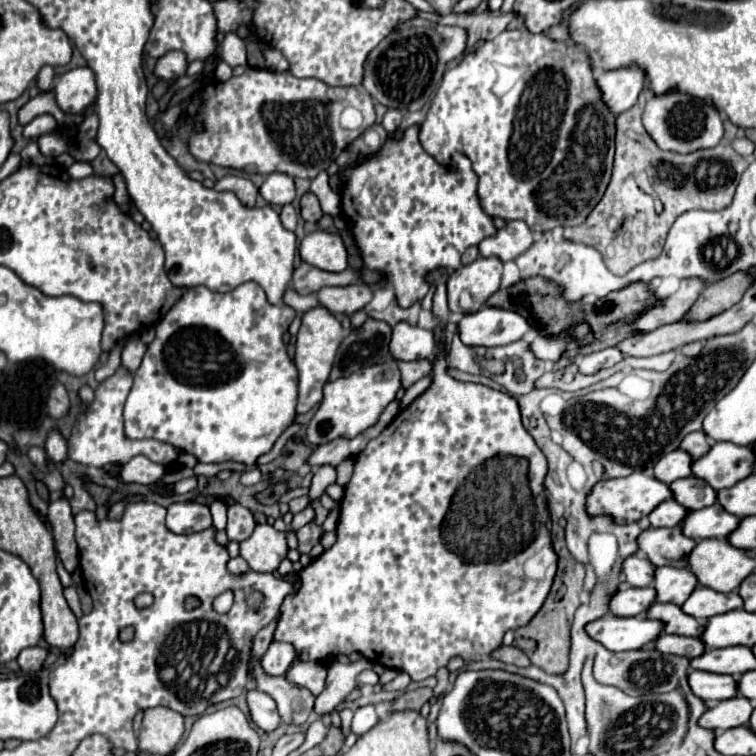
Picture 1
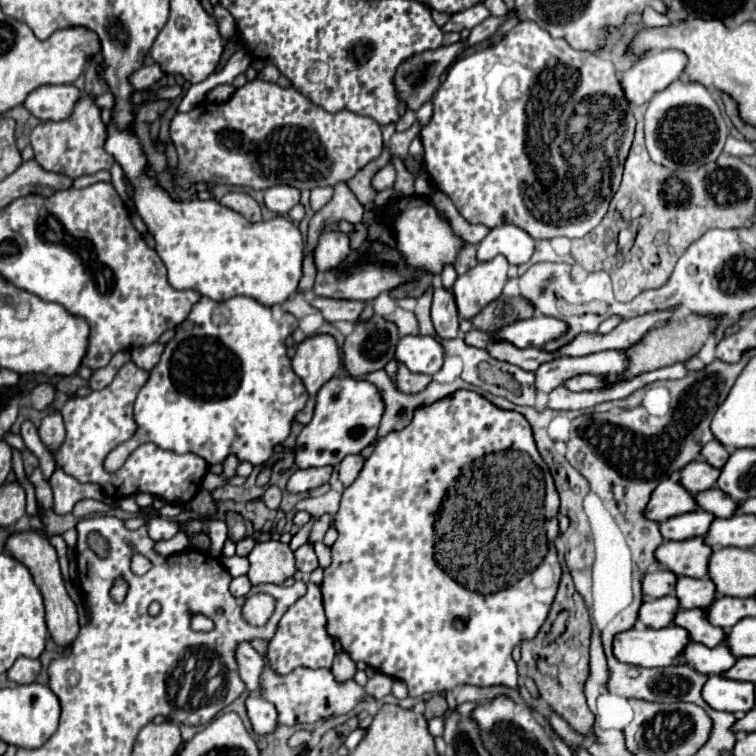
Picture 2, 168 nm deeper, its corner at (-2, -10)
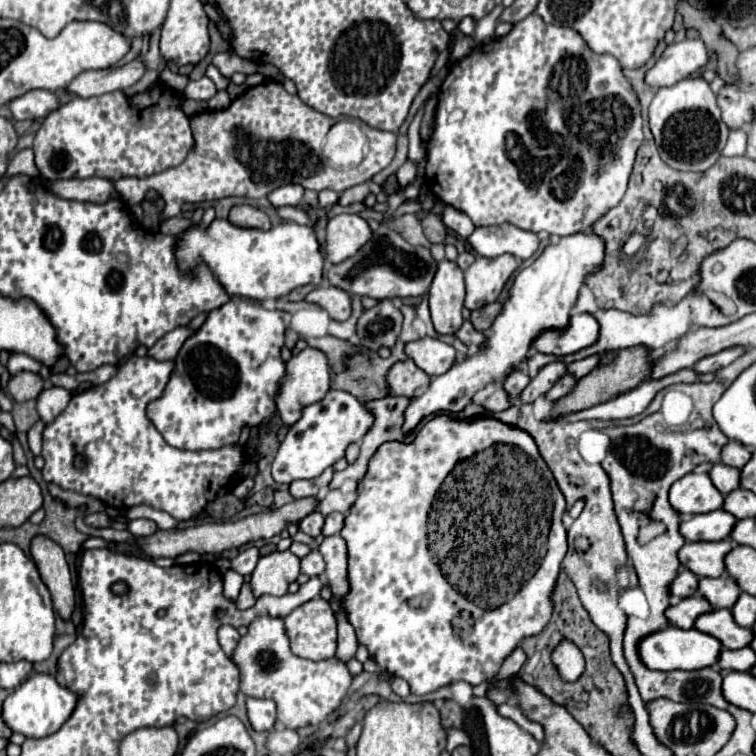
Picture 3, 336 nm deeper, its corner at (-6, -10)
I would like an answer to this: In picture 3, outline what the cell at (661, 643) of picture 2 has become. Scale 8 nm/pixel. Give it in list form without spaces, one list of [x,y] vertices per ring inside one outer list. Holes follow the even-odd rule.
[[[664,626],[658,632],[652,632],[638,642],[638,656],[642,664],[650,670],[700,670],[716,664],[720,650],[722,644],[716,638],[696,628],[680,630],[674,626]]]

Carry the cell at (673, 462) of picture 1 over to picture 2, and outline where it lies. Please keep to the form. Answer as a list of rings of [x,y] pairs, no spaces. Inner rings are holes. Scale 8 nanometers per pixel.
[[[696,460],[696,462],[690,462],[686,468],[682,468],[680,482],[688,492],[698,494],[698,492],[714,488],[718,476],[720,476],[718,468],[706,464],[704,460]]]

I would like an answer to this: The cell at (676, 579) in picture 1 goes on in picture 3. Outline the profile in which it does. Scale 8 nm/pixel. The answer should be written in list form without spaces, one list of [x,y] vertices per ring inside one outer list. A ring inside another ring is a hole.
[[[722,574],[720,578],[700,578],[698,592],[710,602],[712,608],[732,608],[734,600],[738,600],[740,588],[728,574]]]

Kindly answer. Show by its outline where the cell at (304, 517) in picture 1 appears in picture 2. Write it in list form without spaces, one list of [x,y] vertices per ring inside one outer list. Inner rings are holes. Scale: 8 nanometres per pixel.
[[[324,514],[320,516],[314,524],[312,524],[312,532],[310,532],[310,542],[318,542],[324,538],[326,530],[332,526],[332,516],[330,514]]]

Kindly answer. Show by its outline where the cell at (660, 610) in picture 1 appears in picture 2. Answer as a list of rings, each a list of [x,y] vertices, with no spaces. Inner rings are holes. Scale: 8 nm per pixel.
[[[694,608],[694,610],[680,610],[674,618],[674,622],[690,632],[690,638],[694,642],[700,642],[708,648],[714,648],[726,640],[724,628],[712,626],[706,618],[706,610]]]

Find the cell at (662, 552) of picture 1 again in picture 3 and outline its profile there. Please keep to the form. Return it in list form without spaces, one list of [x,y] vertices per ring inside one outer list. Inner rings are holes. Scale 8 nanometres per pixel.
[[[730,540],[720,542],[698,542],[690,544],[686,542],[678,550],[678,560],[684,568],[694,572],[696,576],[710,576],[716,578],[724,572],[724,556],[732,550]]]

